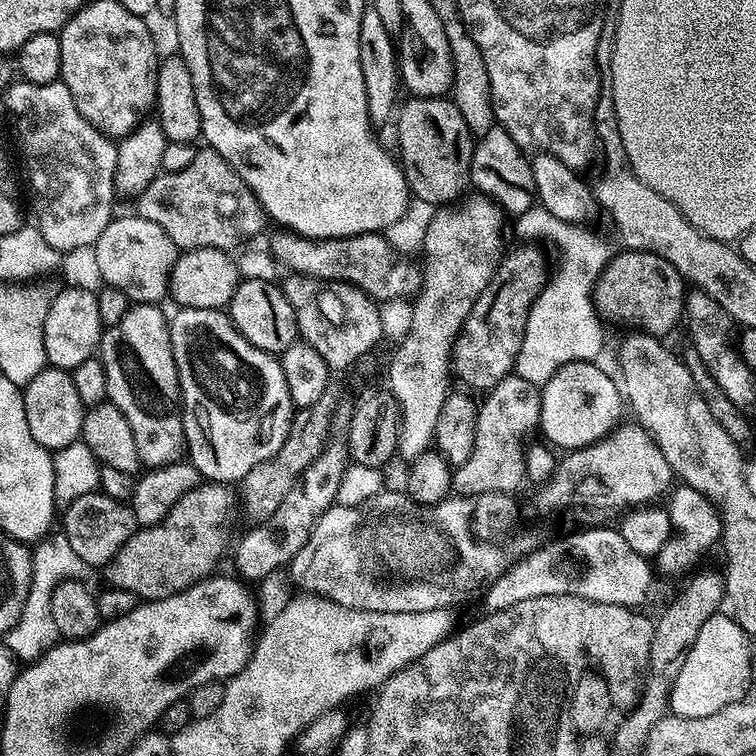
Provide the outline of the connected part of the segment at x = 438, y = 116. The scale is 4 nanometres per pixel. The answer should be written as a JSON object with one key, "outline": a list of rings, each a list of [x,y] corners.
{"outline":[[[412,96],[406,100],[399,105],[395,119],[396,140],[400,143],[398,163],[404,169],[409,193],[424,204],[451,205],[465,195],[464,187],[467,189],[470,184],[470,162],[474,147],[472,132],[451,99]]]}

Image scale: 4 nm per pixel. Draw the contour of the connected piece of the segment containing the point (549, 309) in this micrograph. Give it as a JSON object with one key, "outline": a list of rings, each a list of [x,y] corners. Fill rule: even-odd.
{"outline":[[[534,206],[526,210],[522,215],[515,217],[516,232],[524,240],[549,240],[556,247],[560,255],[560,261],[556,264],[556,273],[549,275],[544,282],[536,301],[532,303],[532,309],[526,322],[526,334],[522,338],[522,350],[518,350],[515,375],[526,378],[526,382],[542,386],[562,366],[579,360],[597,359],[596,355],[604,348],[604,328],[600,325],[601,317],[598,315],[592,298],[592,292],[596,289],[596,280],[602,274],[604,267],[608,265],[610,251],[608,244],[600,236],[595,236],[590,229],[584,228],[583,223],[568,224],[565,220],[554,218],[554,214],[547,212],[545,208]]]}

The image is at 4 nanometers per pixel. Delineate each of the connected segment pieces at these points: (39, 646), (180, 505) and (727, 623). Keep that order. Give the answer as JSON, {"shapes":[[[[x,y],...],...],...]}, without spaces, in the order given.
{"shapes":[[[[53,530],[31,549],[32,581],[30,594],[26,598],[26,606],[22,606],[22,614],[10,631],[3,633],[2,644],[20,662],[31,662],[47,652],[53,644],[61,639],[58,626],[54,626],[54,618],[50,611],[50,594],[54,594],[54,586],[62,580],[84,580],[90,565],[78,558],[78,553],[70,546],[70,538],[66,538],[63,530]]],[[[201,482],[192,488],[162,518],[162,522],[137,527],[135,534],[106,565],[107,583],[130,590],[141,601],[170,598],[185,592],[199,580],[217,571],[236,524],[235,487],[224,482]]],[[[717,614],[706,618],[702,630],[698,630],[698,638],[694,638],[694,646],[690,646],[686,662],[682,662],[682,670],[674,681],[668,699],[671,715],[706,718],[706,714],[714,714],[717,710],[722,710],[722,706],[730,706],[749,695],[750,637],[735,618],[724,615]]]]}

